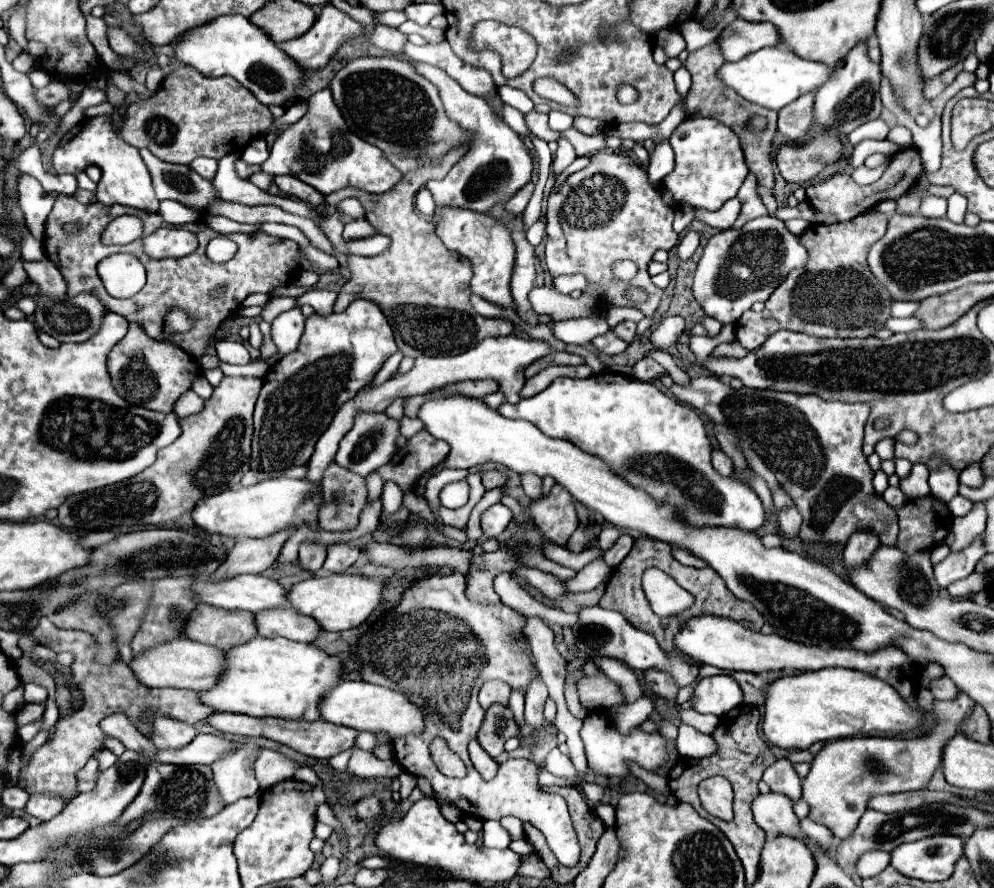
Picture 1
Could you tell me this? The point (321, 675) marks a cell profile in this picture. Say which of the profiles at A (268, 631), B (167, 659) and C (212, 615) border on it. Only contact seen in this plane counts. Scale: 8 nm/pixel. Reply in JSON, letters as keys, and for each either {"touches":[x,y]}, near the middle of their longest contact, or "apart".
{"A":{"touches":[285,637]},"B":{"touches":[218,676]},"C":{"touches":[241,643]}}

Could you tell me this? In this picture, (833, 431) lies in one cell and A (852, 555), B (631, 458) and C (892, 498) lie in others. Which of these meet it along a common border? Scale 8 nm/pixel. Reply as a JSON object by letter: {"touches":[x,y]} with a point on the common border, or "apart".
{"A":{"touches":[866,531]},"B":{"touches":[690,405]},"C":{"touches":[886,502]}}

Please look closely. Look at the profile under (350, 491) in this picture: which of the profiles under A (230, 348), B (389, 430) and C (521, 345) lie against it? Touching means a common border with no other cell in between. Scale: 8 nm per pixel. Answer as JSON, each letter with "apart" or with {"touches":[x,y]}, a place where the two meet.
{"A":"apart","B":{"touches":[349,469]},"C":{"touches":[324,472]}}

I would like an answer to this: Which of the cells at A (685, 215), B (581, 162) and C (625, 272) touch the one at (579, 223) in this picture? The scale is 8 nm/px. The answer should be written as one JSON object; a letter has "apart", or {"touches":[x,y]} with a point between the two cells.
{"A":{"touches":[673,222]},"B":{"touches":[574,173]},"C":{"touches":[619,277]}}

